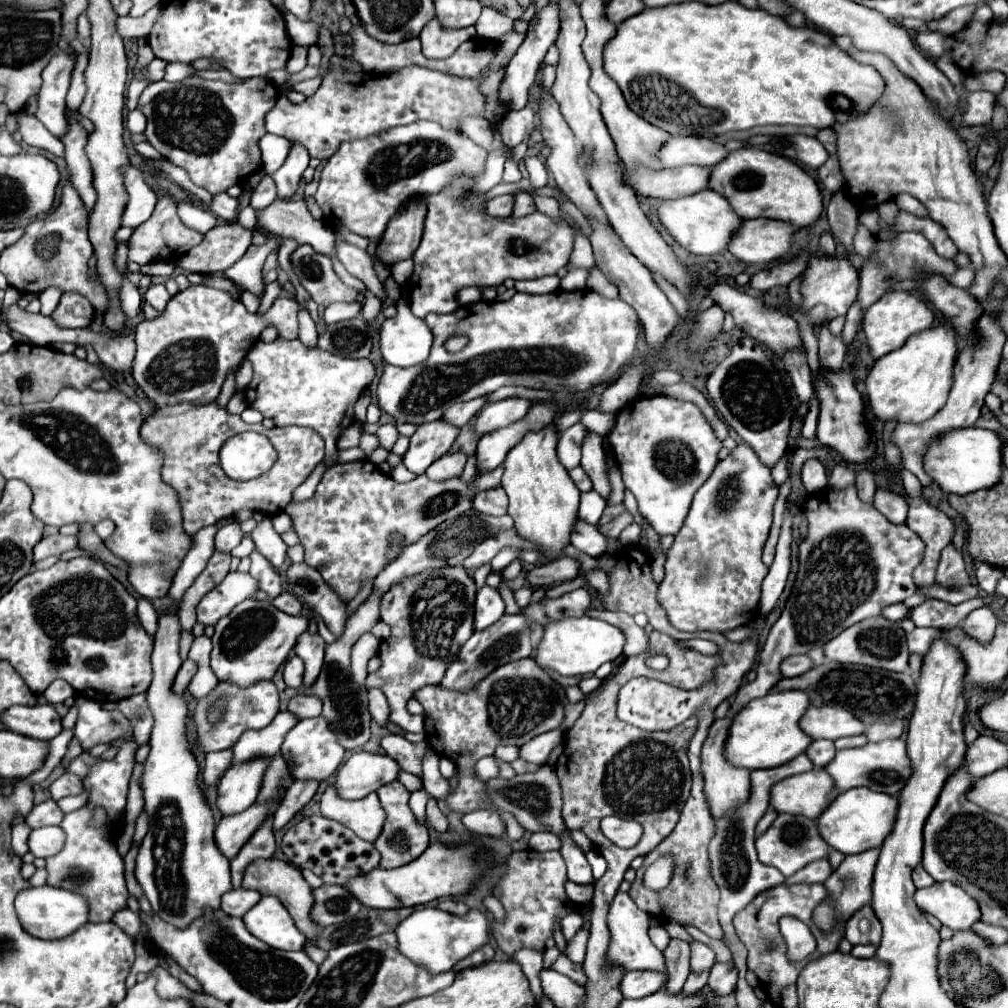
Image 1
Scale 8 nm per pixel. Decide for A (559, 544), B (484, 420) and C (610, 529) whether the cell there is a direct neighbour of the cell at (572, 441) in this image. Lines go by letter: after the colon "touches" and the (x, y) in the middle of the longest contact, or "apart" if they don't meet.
A: touches (557, 455)
B: apart
C: apart

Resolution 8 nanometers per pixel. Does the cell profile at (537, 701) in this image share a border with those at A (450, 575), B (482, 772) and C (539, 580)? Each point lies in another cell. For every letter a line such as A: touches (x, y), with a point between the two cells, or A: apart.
A: touches (423, 687)
B: touches (475, 764)
C: apart

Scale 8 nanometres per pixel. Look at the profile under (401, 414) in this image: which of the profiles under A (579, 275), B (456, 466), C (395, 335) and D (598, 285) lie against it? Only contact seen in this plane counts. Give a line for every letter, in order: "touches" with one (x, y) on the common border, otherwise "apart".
A: touches (571, 290)
B: apart
C: touches (428, 355)
D: touches (600, 293)

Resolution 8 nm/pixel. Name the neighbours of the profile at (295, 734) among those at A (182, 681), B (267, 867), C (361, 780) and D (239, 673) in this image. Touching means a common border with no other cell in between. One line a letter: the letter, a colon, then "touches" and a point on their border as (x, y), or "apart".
A: apart
B: apart
C: touches (339, 766)
D: apart

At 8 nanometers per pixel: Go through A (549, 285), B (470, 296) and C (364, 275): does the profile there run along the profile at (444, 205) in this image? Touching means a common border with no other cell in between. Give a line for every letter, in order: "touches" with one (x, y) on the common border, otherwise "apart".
A: touches (547, 275)
B: touches (463, 288)
C: apart

